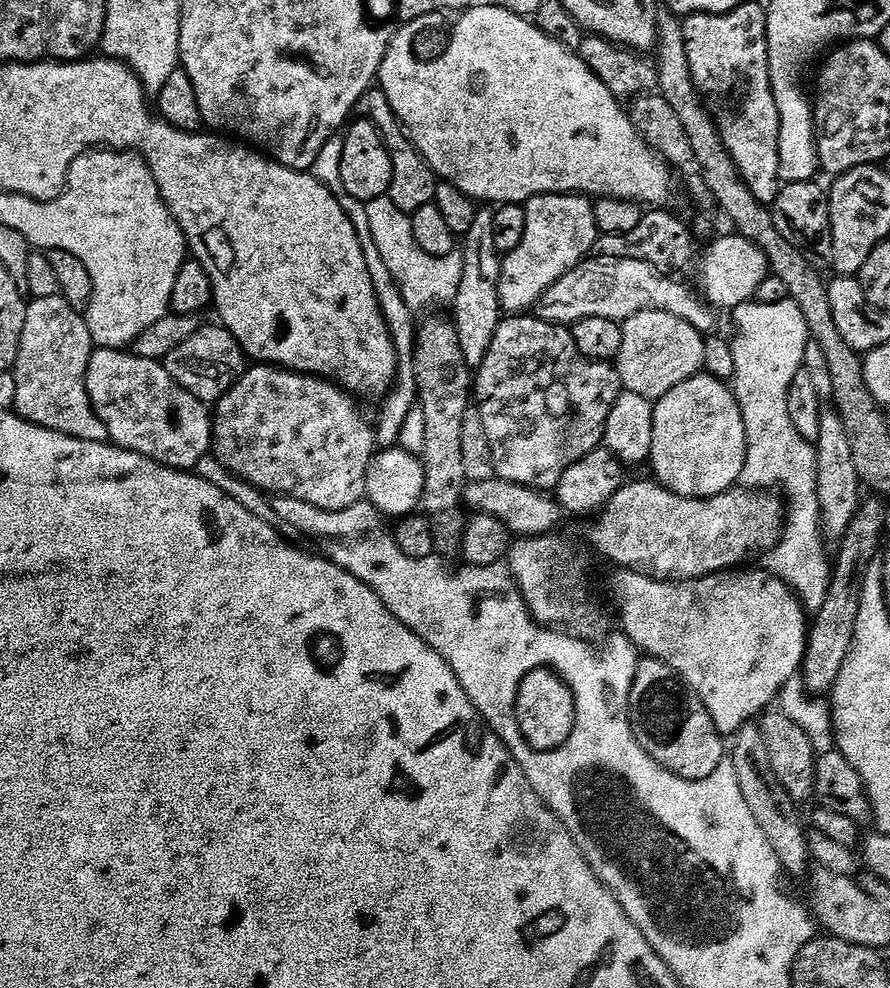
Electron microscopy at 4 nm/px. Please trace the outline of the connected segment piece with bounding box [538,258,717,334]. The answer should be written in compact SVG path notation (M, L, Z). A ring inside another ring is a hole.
M586 258L546 290L538 305L538 315L541 320L571 326L586 318L610 318L623 322L642 310L657 308L690 322L690 326L701 334L713 333L717 329L717 313L697 293L696 296L680 278L658 271L650 262Z

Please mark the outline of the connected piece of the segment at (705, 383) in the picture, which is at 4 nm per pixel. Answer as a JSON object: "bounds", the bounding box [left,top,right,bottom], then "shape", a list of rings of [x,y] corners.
{"bounds":[650,374,750,500],"shape":[[[707,374],[691,376],[686,382],[674,386],[670,394],[655,401],[654,442],[650,468],[653,468],[655,479],[674,494],[706,500],[737,487],[746,454],[750,451],[748,431],[742,418],[740,403],[736,400],[735,391],[725,381]]]}

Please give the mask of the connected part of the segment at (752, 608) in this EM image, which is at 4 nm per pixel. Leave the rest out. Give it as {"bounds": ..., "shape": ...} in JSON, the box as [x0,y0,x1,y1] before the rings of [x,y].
{"bounds":[612,570,810,738],"shape":[[[616,570],[612,576],[612,596],[616,599],[616,604],[620,607],[620,620],[624,623],[622,628],[623,635],[627,636],[637,649],[645,657],[661,660],[666,666],[670,666],[672,671],[696,693],[696,696],[706,706],[710,718],[713,719],[714,726],[724,738],[735,737],[736,732],[741,725],[759,717],[761,713],[769,707],[768,704],[779,697],[781,690],[784,689],[784,683],[793,679],[801,671],[804,663],[804,650],[808,647],[808,630],[810,620],[806,615],[806,609],[800,602],[799,596],[775,574],[767,576],[764,572],[740,572],[744,570],[729,570],[718,572],[715,576],[700,576],[696,580],[666,580],[647,575],[635,570]]]}

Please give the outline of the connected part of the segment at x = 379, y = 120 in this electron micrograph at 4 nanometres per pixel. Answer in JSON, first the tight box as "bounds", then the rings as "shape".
{"bounds":[362,86,438,214],"shape":[[[378,86],[369,88],[364,95],[362,108],[365,108],[367,119],[372,121],[372,125],[382,134],[386,146],[390,150],[390,158],[394,166],[394,174],[390,182],[390,190],[387,196],[398,208],[409,214],[422,210],[422,206],[433,203],[436,198],[436,186],[438,177],[428,165],[427,160],[420,155],[420,151],[412,145],[408,139],[407,131],[399,118],[394,114],[386,94]]]}

